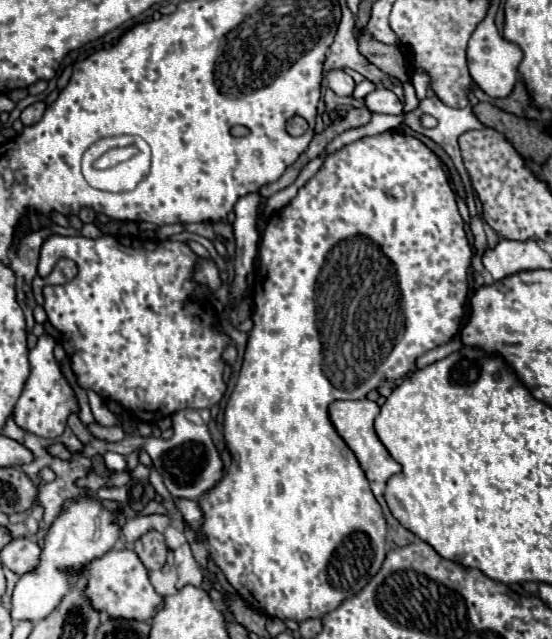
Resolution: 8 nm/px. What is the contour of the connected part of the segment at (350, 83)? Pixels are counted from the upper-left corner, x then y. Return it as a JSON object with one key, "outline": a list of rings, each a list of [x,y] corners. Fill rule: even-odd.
{"outline":[[[329,71],[327,73],[327,85],[341,97],[351,97],[355,89],[355,81],[345,71]]]}

